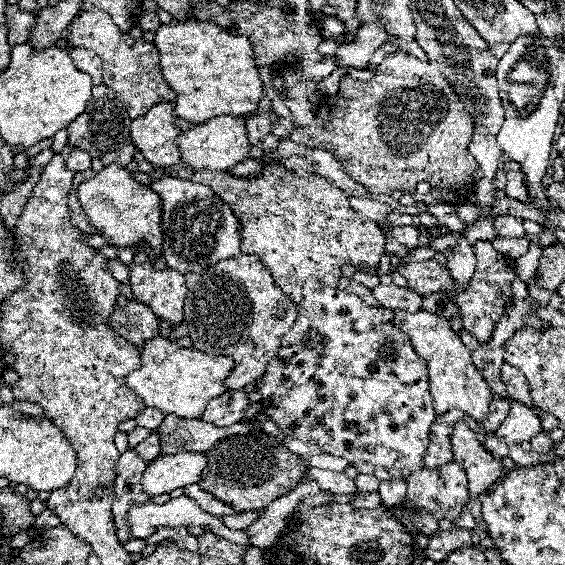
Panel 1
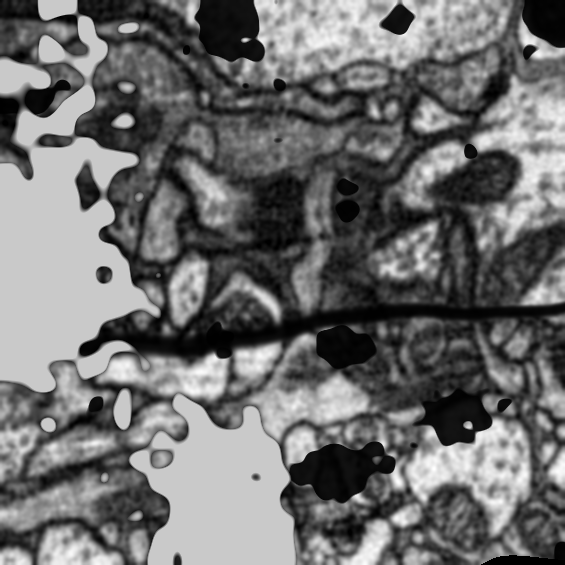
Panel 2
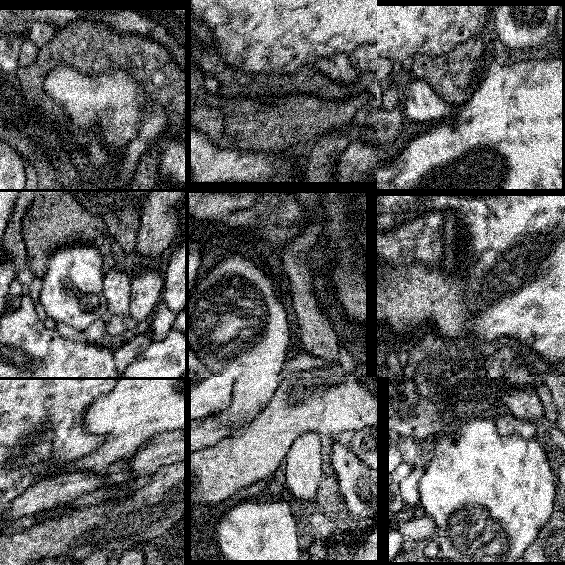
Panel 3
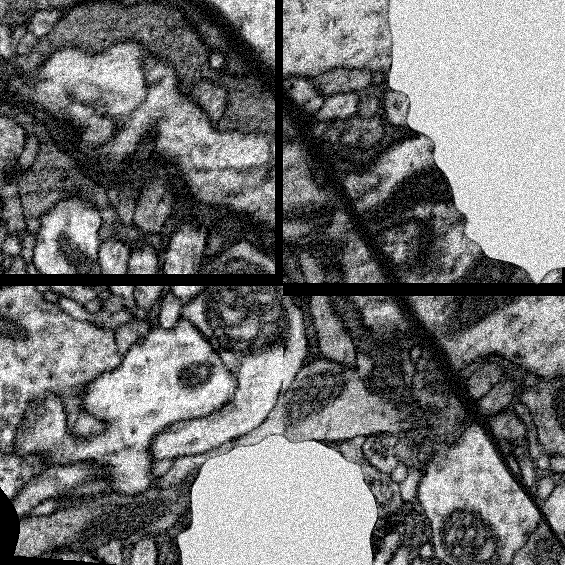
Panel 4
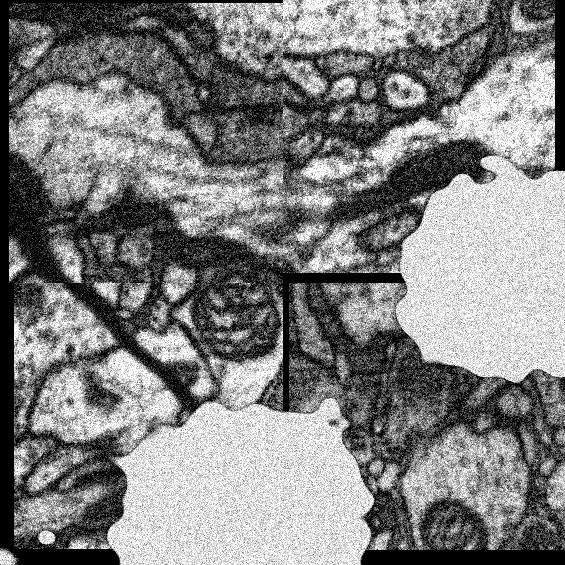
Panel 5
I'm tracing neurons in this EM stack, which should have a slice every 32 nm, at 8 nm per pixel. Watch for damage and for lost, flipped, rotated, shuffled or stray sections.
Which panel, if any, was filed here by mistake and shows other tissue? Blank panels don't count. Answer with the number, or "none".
1

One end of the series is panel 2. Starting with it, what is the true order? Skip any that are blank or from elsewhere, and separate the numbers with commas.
2, 3, 4, 5

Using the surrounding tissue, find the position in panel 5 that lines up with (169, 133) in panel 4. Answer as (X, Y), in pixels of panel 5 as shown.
(157, 168)

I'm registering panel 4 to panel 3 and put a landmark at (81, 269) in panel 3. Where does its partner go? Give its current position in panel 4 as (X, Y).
(79, 230)

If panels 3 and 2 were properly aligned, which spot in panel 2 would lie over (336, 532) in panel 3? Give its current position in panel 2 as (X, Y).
(339, 523)

